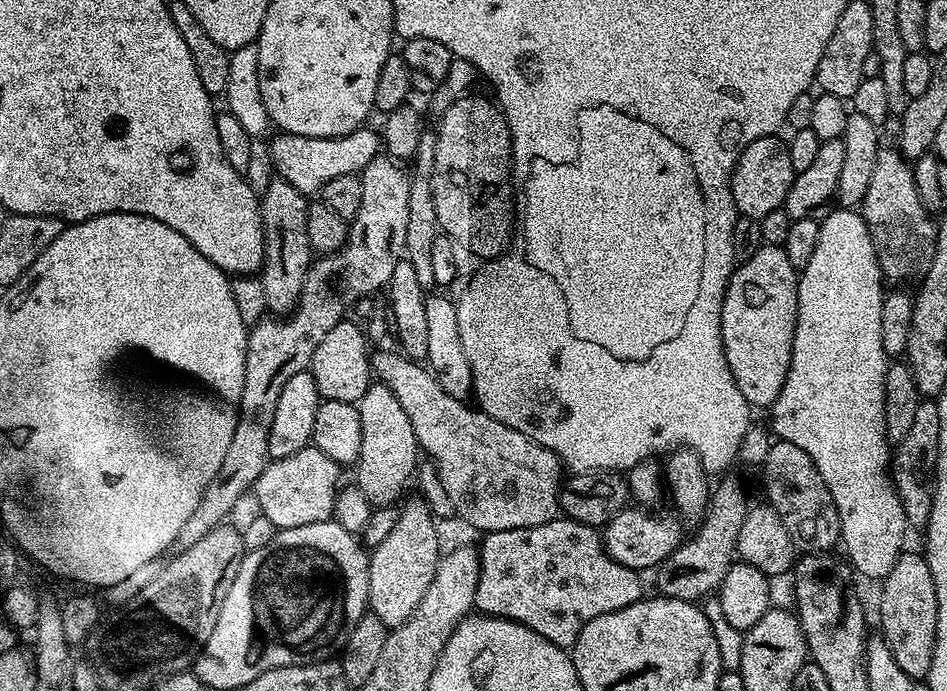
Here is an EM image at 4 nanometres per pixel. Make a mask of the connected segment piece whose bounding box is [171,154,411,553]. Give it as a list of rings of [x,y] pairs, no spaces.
[[[381,154],[367,164],[360,176],[362,182],[362,206],[358,214],[352,217],[348,229],[348,241],[336,252],[321,255],[308,270],[308,277],[302,286],[302,294],[298,298],[296,308],[283,318],[265,318],[251,325],[246,346],[246,374],[242,382],[242,398],[238,418],[234,426],[234,434],[230,438],[230,447],[226,450],[226,458],[222,458],[222,466],[218,466],[218,474],[206,486],[198,506],[194,506],[194,514],[182,530],[178,530],[178,538],[174,538],[171,551],[185,552],[194,546],[210,530],[219,528],[229,519],[228,515],[236,508],[236,503],[244,495],[251,493],[256,486],[256,479],[268,465],[270,450],[270,426],[274,426],[274,410],[278,410],[278,398],[282,398],[282,386],[294,378],[294,374],[305,371],[312,363],[314,350],[318,350],[318,342],[326,338],[326,333],[334,330],[340,320],[345,319],[347,310],[355,309],[356,302],[363,296],[371,296],[387,285],[390,274],[394,274],[394,266],[405,255],[406,226],[409,221],[410,186],[409,173],[404,172],[397,161]]]

